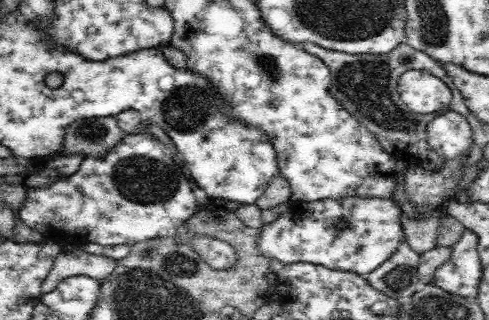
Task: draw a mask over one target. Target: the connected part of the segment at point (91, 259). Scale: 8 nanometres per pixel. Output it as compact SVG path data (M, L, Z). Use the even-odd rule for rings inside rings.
M84 249L71 252L62 250L54 260L54 265L41 287L41 293L50 293L64 279L76 275L86 275L101 281L107 279L116 267L117 261L104 255L88 253Z

